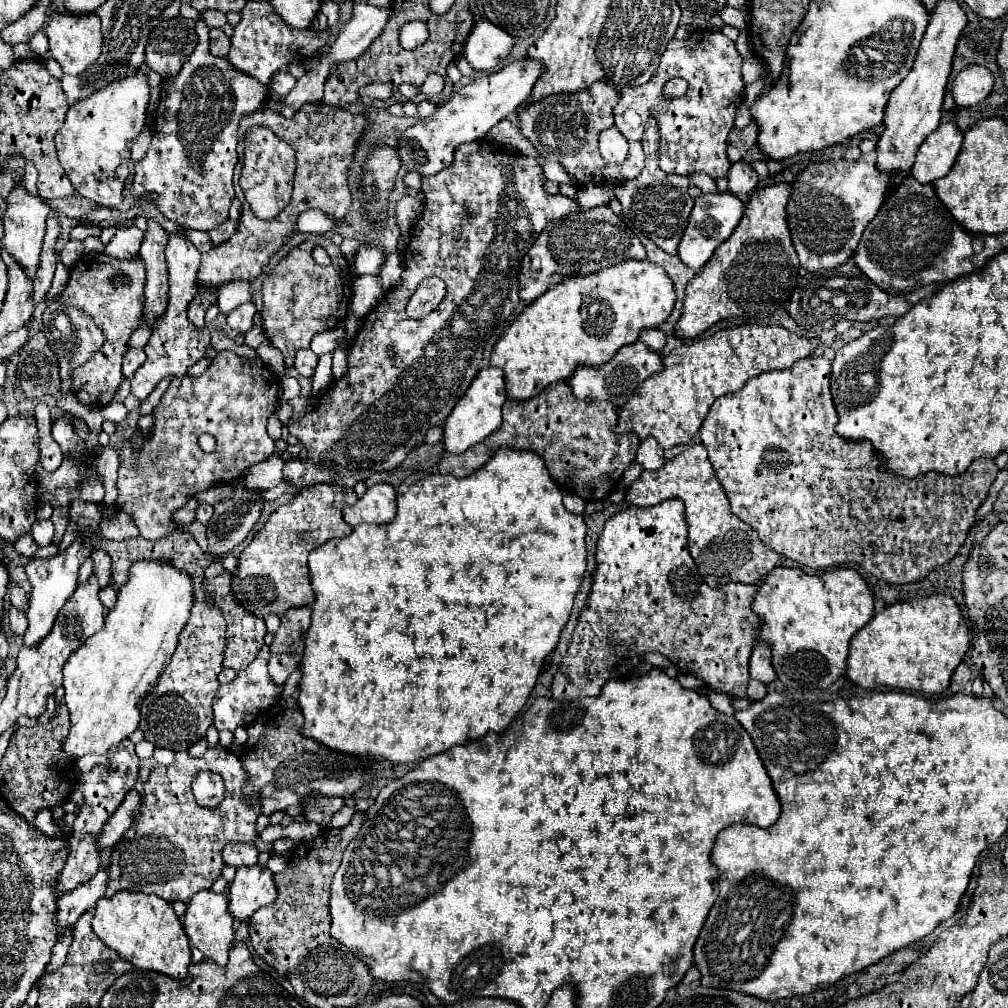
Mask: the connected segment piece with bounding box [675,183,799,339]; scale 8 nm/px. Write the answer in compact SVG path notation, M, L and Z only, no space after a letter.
M789 183L752 191L731 237L715 249L709 263L705 263L701 273L697 273L685 289L683 313L675 327L679 339L699 337L711 325L733 317L763 319L789 303L799 271L799 257L791 243L785 213L789 195Z

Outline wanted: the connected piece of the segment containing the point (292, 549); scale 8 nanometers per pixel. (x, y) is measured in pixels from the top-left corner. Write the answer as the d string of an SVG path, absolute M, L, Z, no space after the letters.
M311 485L305 487L299 495L295 495L287 505L281 505L277 511L273 511L263 525L263 529L253 537L253 541L241 551L239 563L237 563L237 589L233 589L233 579L231 579L231 593L249 611L251 615L263 619L265 615L283 615L287 609L293 607L305 607L313 605L313 587L309 583L309 567L307 567L307 555L309 551L317 549L329 539L335 537L347 537L351 533L351 527L343 521L341 511L347 505L353 505L357 501L357 495L353 489L337 487L337 485Z

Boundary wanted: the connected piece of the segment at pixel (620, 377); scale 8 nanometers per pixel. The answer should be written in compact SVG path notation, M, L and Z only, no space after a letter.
M637 341L633 345L621 347L621 351L617 351L617 355L609 363L605 363L605 367L579 367L569 379L569 385L577 399L585 399L585 401L601 399L621 409L637 393L637 387L641 387L641 383L657 371L663 371L661 355L645 347L645 343Z

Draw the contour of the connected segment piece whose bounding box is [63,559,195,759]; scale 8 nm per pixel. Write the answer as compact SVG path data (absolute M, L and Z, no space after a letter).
M141 559L131 565L129 579L117 589L117 603L105 615L103 629L91 635L91 639L87 639L63 667L65 703L71 713L71 731L63 745L67 755L73 755L75 759L87 753L103 755L111 745L127 739L139 727L139 703L155 687L157 679L169 665L177 647L177 637L187 625L193 601L193 581L189 573L173 567L171 561Z

